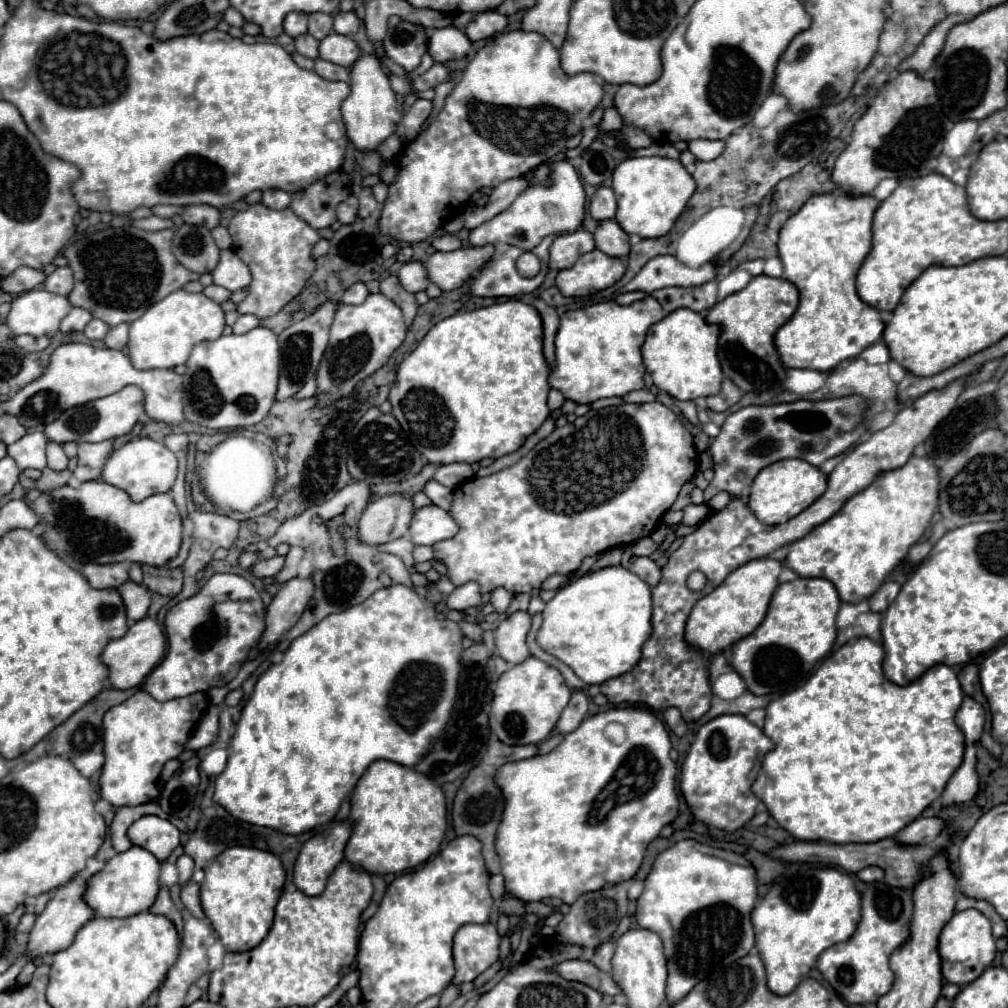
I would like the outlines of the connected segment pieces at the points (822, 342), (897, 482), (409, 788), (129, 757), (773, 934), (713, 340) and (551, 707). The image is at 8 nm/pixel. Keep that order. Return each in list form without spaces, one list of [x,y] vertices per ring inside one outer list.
[[[833,192],[825,196],[811,196],[797,214],[793,214],[779,232],[779,258],[783,262],[783,280],[789,280],[799,290],[799,308],[777,330],[775,348],[785,368],[807,368],[817,372],[831,372],[839,362],[857,358],[865,348],[879,342],[883,336],[883,322],[879,312],[867,306],[855,290],[855,274],[871,250],[871,220],[879,202],[873,196],[847,196]]]
[[[909,458],[905,466],[883,472],[869,488],[849,498],[843,508],[827,522],[815,526],[805,538],[789,544],[785,564],[803,578],[825,578],[829,580],[847,604],[859,604],[871,598],[871,594],[885,582],[889,572],[907,556],[909,548],[923,536],[935,512],[935,498],[939,498],[939,478],[935,478],[935,464],[929,458]]]
[[[377,760],[359,778],[351,796],[351,838],[345,860],[369,874],[401,874],[440,850],[447,828],[445,794],[431,778],[395,762]]]
[[[137,690],[125,702],[109,708],[103,716],[105,764],[99,778],[101,798],[113,806],[139,806],[157,800],[157,780],[165,762],[183,752],[207,706],[209,698],[203,692],[159,702],[145,690]]]
[[[813,868],[797,876],[779,878],[751,912],[755,948],[767,970],[767,986],[785,996],[807,978],[819,954],[847,940],[861,920],[861,896],[849,874],[835,868]]]
[[[687,308],[675,310],[669,316],[665,316],[661,322],[651,326],[641,350],[643,364],[653,378],[653,384],[677,400],[695,400],[699,396],[711,396],[721,390],[721,380],[723,380],[721,364],[717,358],[717,342],[719,342],[719,326],[707,324],[705,318],[693,310],[687,310]]]
[[[529,656],[517,666],[511,666],[497,680],[489,726],[493,734],[507,746],[539,744],[553,732],[563,708],[571,698],[571,688],[565,684],[561,672],[535,656]]]

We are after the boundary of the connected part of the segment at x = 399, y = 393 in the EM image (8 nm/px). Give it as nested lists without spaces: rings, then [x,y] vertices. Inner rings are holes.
[[[507,300],[507,302],[499,302],[487,308],[479,308],[479,310],[468,310],[456,313],[441,322],[437,322],[429,332],[427,338],[423,338],[423,342],[419,342],[419,346],[399,364],[397,370],[397,380],[395,386],[389,392],[389,402],[393,404],[393,416],[399,420],[399,424],[403,426],[405,434],[409,436],[411,444],[431,462],[431,464],[451,464],[451,462],[479,462],[483,458],[501,458],[505,454],[515,452],[527,436],[531,436],[549,416],[549,408],[547,408],[547,394],[549,394],[549,384],[547,384],[547,376],[549,376],[549,364],[543,356],[543,326],[541,326],[541,316],[539,312],[521,302],[521,300]]]

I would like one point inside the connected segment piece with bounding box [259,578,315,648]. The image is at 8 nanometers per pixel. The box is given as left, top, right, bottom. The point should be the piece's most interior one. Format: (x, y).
(288, 605)

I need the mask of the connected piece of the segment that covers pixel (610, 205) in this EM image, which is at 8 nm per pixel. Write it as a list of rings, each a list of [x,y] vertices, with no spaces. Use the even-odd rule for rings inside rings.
[[[599,186],[597,192],[591,196],[589,214],[591,214],[597,222],[601,222],[601,220],[615,218],[615,212],[617,212],[617,200],[615,200],[613,190],[607,188],[607,186]]]

